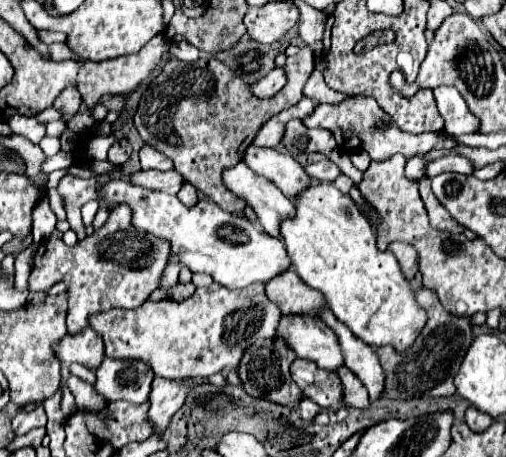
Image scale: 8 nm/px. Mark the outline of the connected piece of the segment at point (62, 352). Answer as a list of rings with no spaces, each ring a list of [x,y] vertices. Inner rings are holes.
[[[87,328],[85,332],[81,332],[77,336],[65,334],[61,338],[61,342],[55,346],[55,354],[65,364],[77,362],[77,364],[83,364],[91,370],[95,370],[105,356],[103,354],[103,342],[97,336],[97,332],[91,328]]]

